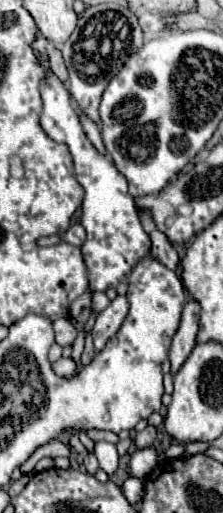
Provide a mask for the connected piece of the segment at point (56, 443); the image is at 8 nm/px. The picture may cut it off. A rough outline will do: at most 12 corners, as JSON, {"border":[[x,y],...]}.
{"border":[[52,439],[38,447],[26,463],[22,473],[32,473],[42,457],[70,457],[72,449],[60,439]]}

